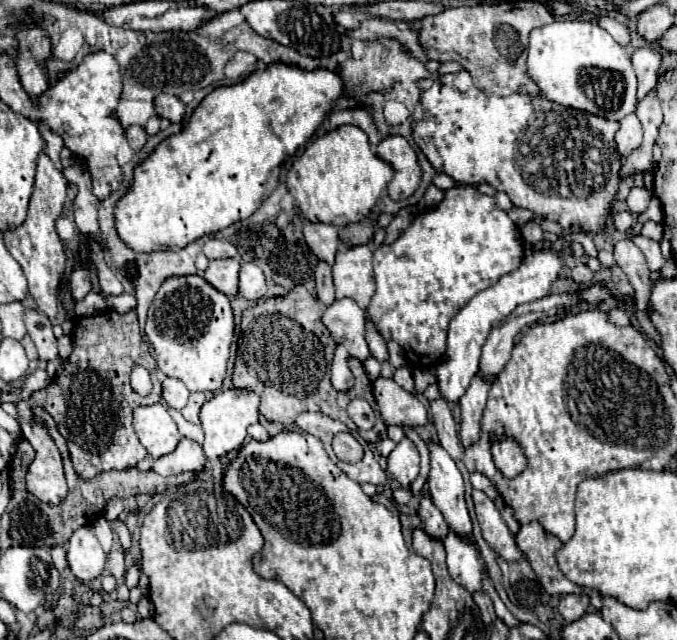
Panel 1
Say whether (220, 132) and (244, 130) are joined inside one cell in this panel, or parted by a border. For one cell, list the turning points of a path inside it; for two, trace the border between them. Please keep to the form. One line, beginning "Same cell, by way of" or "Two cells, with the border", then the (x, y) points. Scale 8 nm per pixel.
Same cell, by way of (232, 133)

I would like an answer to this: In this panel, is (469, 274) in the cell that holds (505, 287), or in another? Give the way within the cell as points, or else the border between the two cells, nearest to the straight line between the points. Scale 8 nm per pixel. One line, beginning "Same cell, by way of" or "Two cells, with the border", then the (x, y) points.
Two cells, with the border (445, 350), (447, 348), (449, 325), (456, 317), (456, 314), (478, 292), (494, 286), (500, 278), (517, 270), (523, 262), (526, 250)

